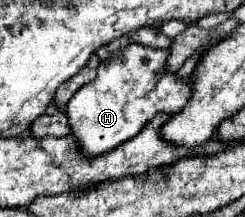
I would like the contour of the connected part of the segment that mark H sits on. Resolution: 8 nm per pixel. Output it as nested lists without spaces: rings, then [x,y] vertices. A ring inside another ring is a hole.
[[[131,44],[115,58],[101,62],[101,66],[97,68],[97,78],[93,82],[81,86],[71,96],[71,100],[65,106],[65,114],[69,120],[69,128],[71,128],[69,134],[75,138],[77,150],[81,156],[93,158],[93,156],[111,152],[119,144],[137,136],[157,114],[173,116],[173,114],[177,114],[177,110],[181,110],[181,106],[185,106],[185,102],[189,100],[189,78],[179,80],[177,74],[171,74],[171,72],[157,74],[163,70],[167,56],[169,56],[169,50],[155,50],[149,46]]]

